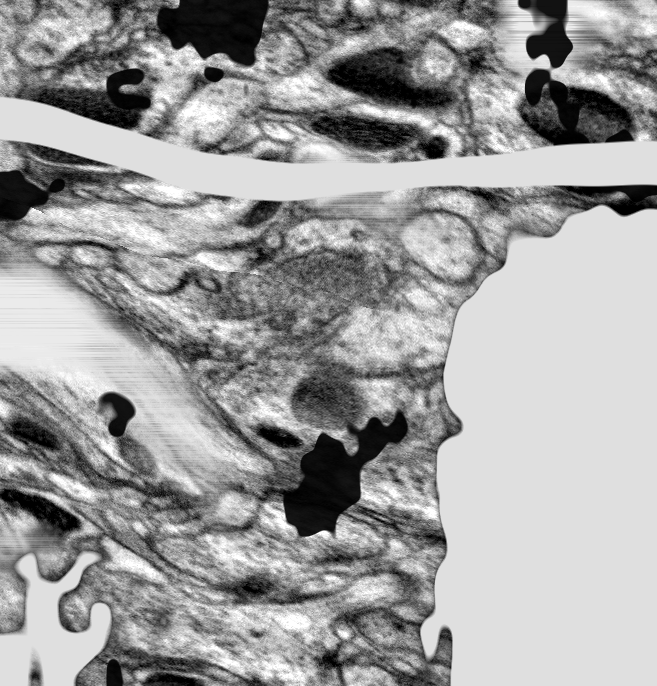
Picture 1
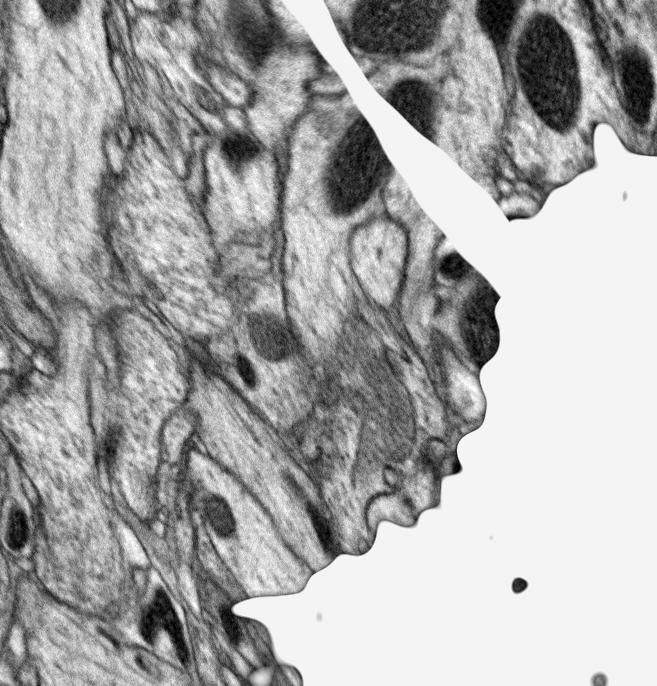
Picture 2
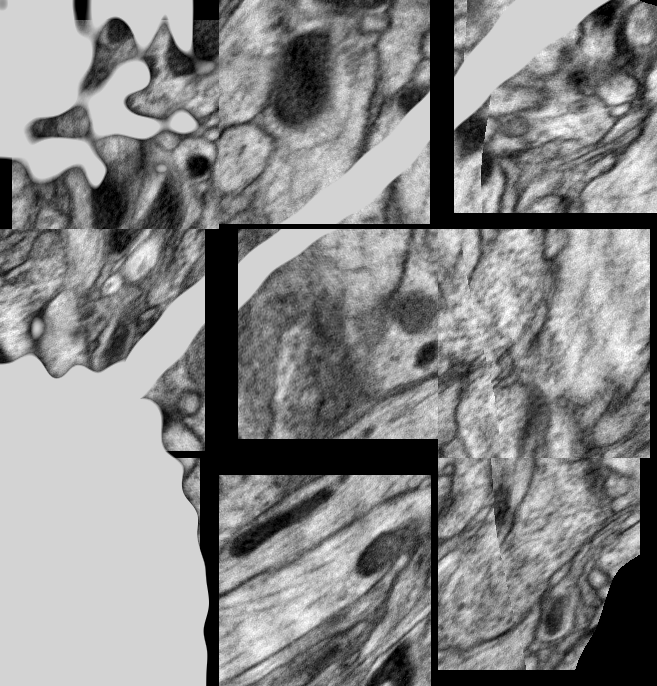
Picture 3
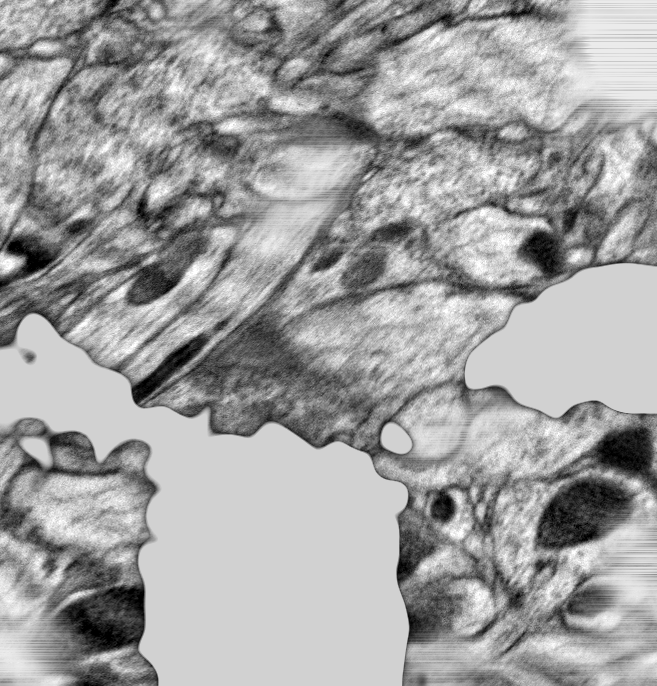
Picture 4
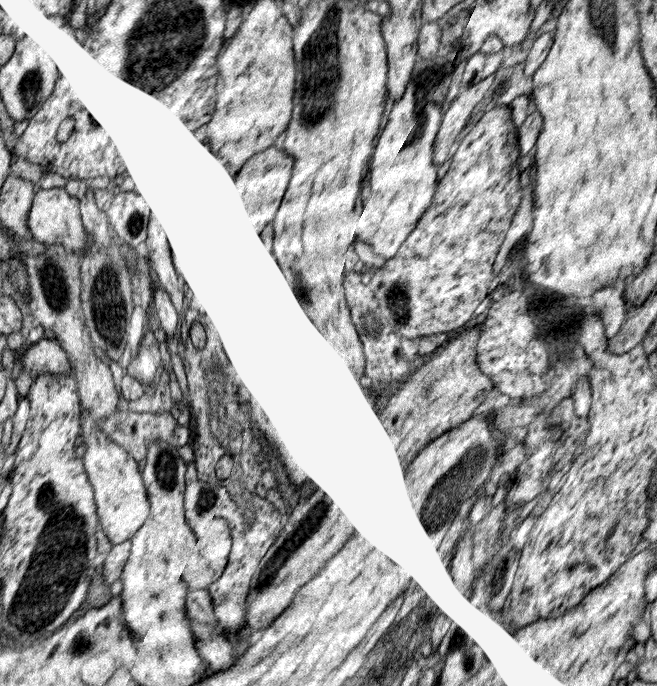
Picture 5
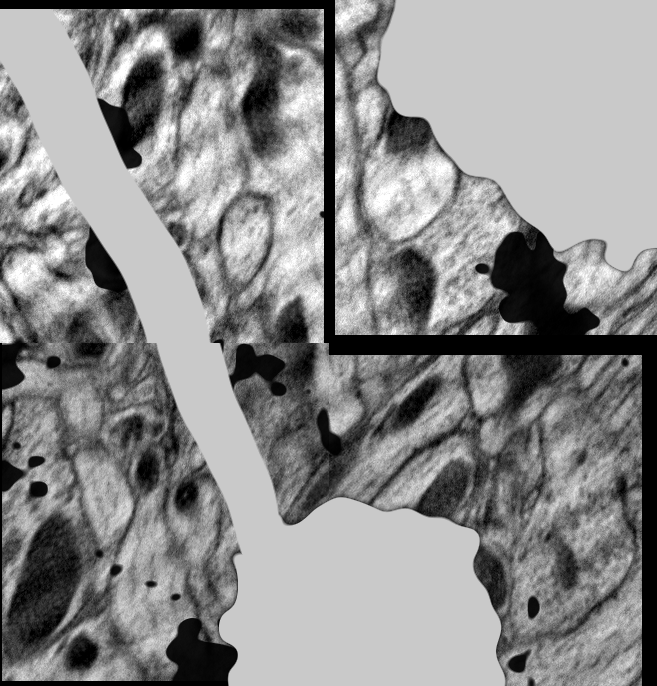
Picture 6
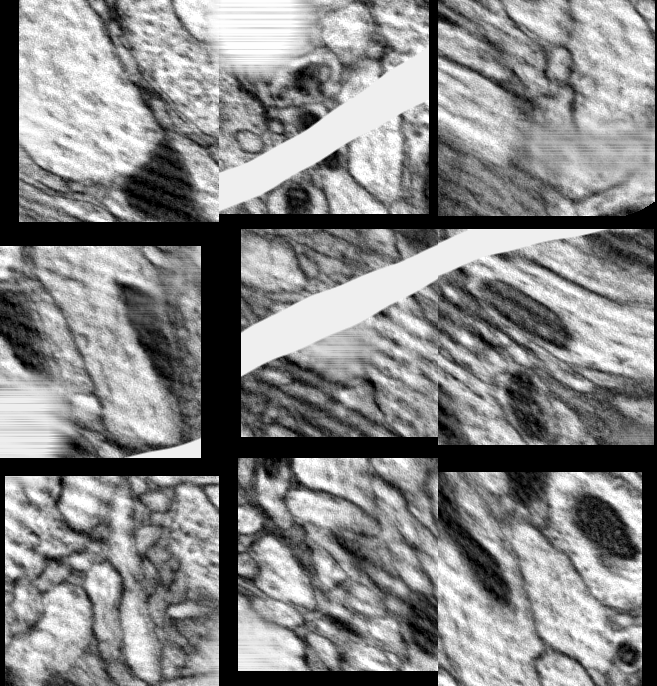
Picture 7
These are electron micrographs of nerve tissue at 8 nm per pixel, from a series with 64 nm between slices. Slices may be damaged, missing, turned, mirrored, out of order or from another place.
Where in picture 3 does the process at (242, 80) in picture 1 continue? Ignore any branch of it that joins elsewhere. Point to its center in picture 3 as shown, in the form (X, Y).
(64, 350)

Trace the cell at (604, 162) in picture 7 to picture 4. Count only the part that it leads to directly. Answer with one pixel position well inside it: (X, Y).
(68, 510)

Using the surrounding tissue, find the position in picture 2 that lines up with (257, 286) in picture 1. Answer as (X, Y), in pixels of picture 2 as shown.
(389, 433)

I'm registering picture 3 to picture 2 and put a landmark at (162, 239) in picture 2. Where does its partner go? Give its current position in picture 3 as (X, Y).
(506, 300)

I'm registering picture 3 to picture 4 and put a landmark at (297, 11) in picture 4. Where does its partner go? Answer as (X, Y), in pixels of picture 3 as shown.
(633, 460)

